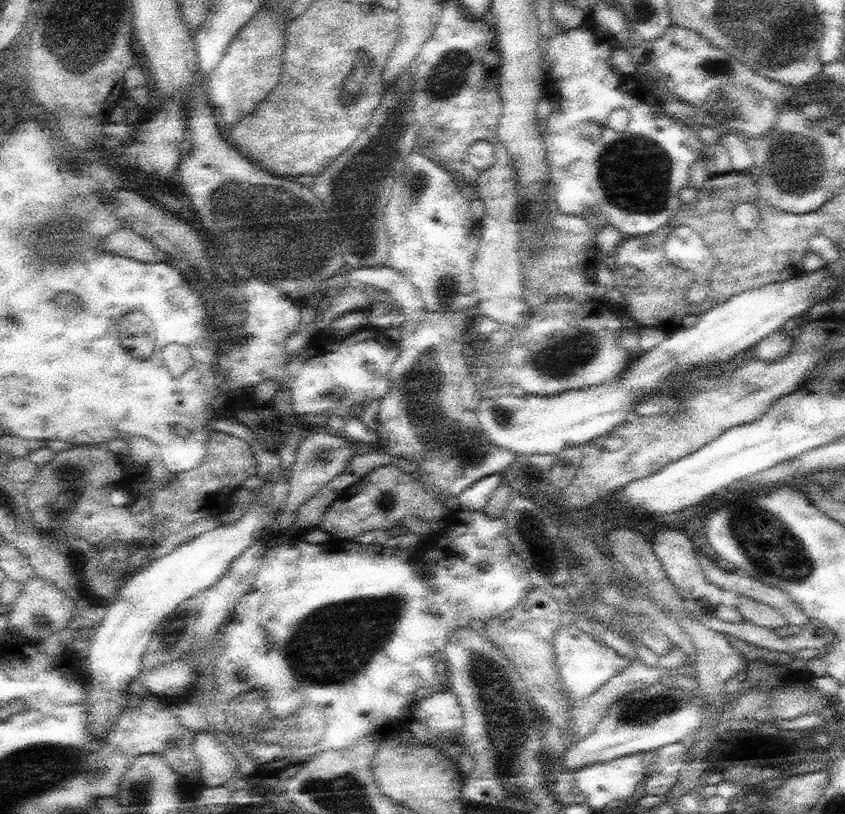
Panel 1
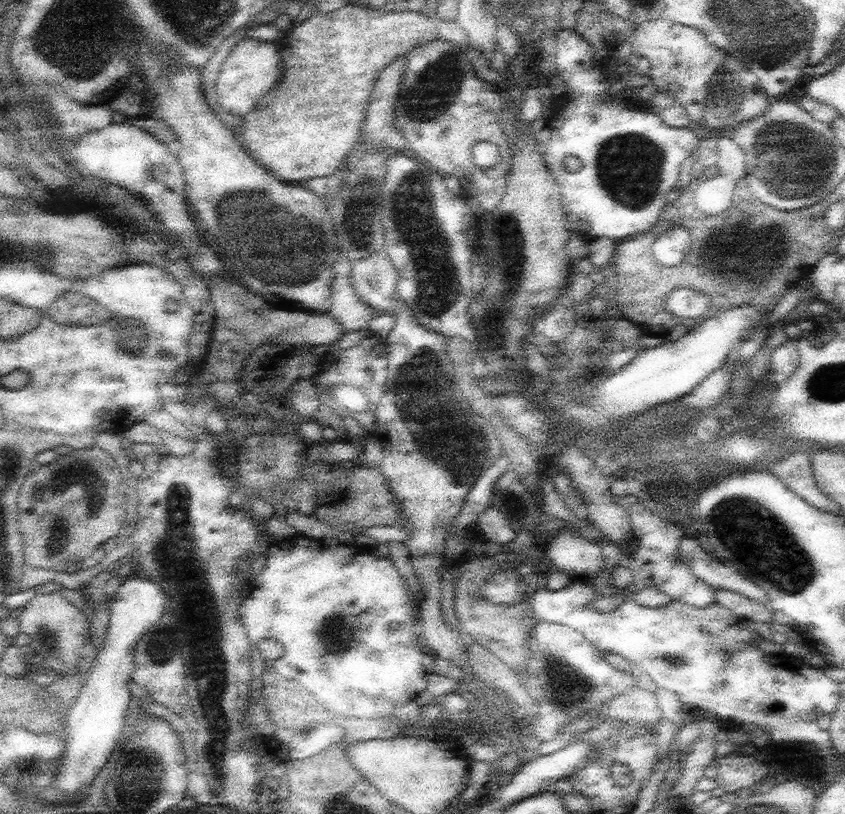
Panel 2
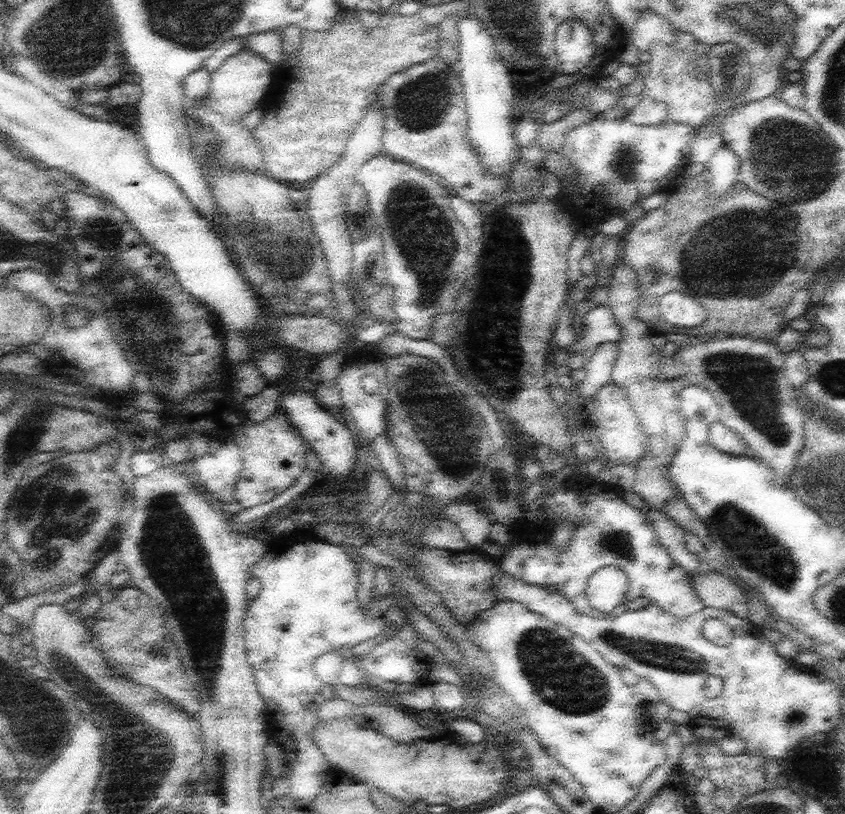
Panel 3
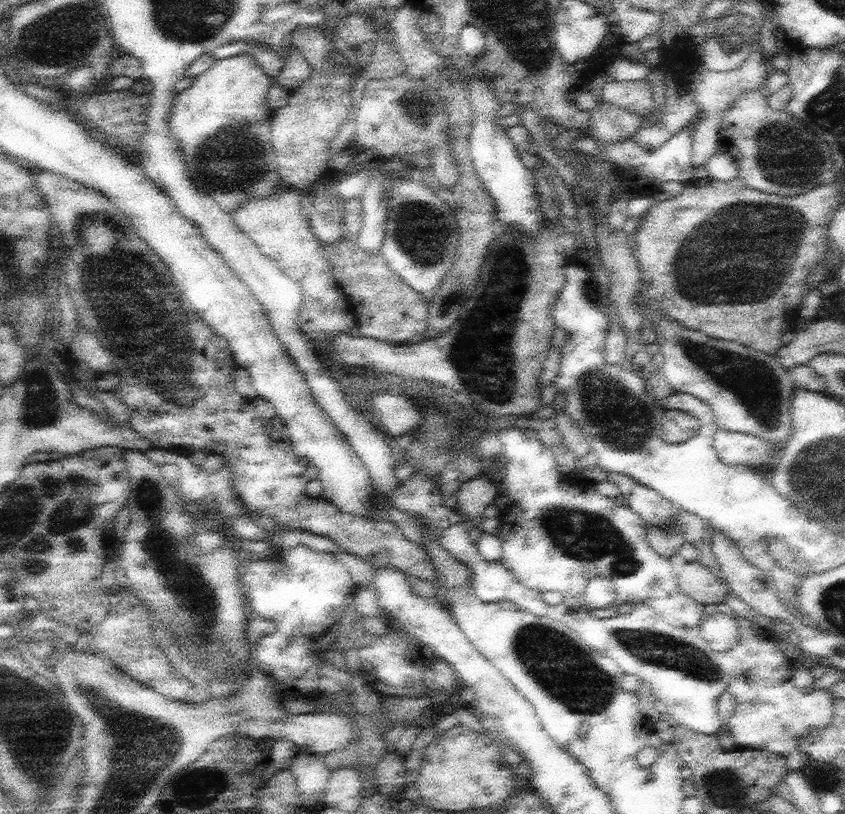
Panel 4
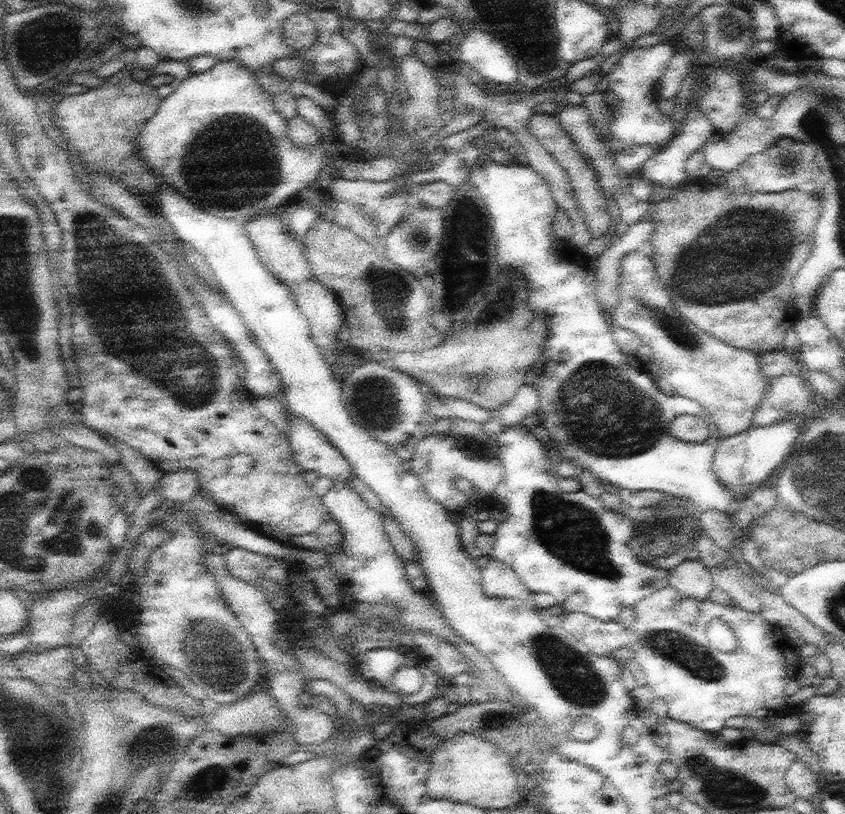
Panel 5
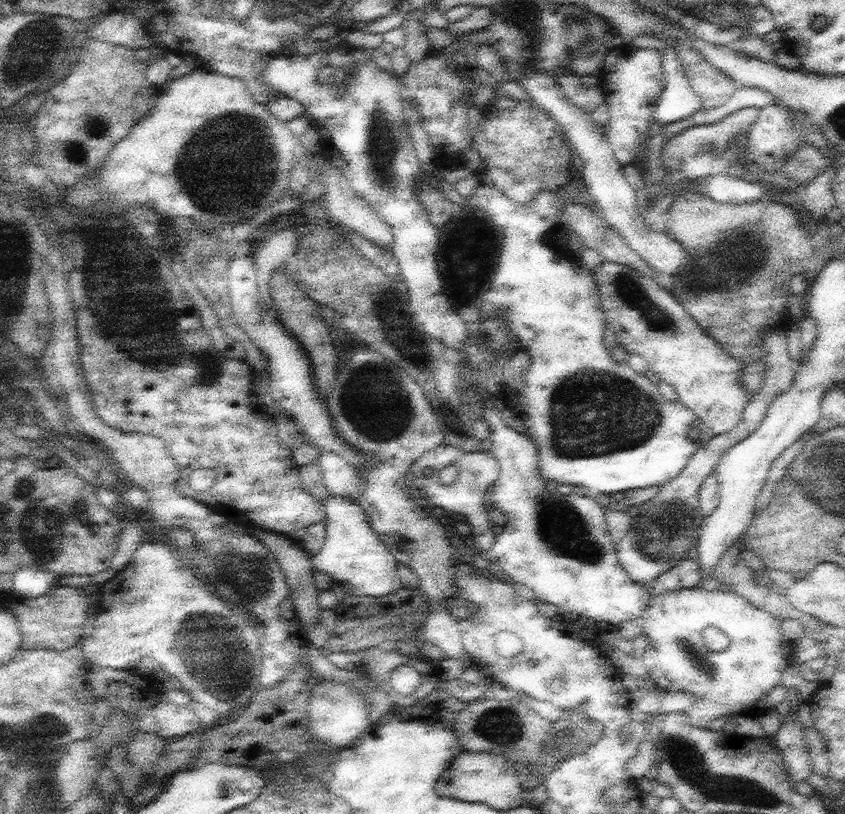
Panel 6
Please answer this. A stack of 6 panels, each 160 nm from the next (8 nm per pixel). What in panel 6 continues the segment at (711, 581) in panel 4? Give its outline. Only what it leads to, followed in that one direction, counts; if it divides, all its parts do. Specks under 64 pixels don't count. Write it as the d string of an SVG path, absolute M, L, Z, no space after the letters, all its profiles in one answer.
M690 558L682 560L681 564L670 568L664 574L660 574L660 577L650 584L650 598L692 588L702 580L702 573L700 573L700 565L698 565L697 560Z

